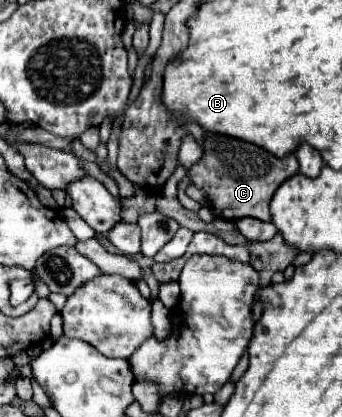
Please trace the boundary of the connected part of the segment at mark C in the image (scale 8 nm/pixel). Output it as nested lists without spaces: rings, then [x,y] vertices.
[[[206,132],[202,142],[202,158],[194,166],[190,166],[188,176],[192,184],[208,196],[208,204],[214,210],[216,218],[240,220],[252,216],[262,222],[270,222],[270,198],[274,196],[276,188],[296,172],[298,160],[294,152],[286,154],[284,158],[278,158],[268,150],[254,146],[252,142],[242,142],[226,134]]]

